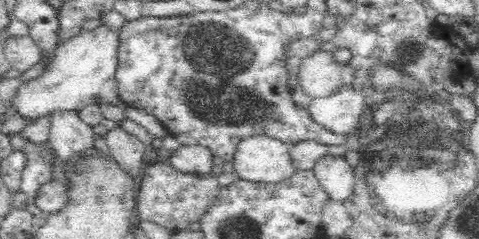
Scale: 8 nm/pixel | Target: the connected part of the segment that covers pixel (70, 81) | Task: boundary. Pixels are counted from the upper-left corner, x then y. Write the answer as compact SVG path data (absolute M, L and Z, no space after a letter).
M102 22L101 26L93 30L83 29L77 36L65 40L58 50L58 58L54 60L54 68L50 68L47 76L40 76L38 80L21 86L16 100L18 111L26 116L28 121L45 116L54 109L80 110L97 103L117 106L128 112L130 104L122 100L116 72L120 66L118 48L121 47L121 31L112 29Z

